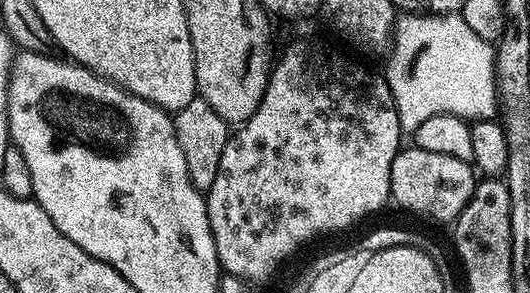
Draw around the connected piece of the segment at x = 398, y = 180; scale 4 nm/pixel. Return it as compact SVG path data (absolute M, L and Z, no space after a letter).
M414 144L409 148L400 149L399 155L393 160L391 169L391 198L399 206L404 206L407 210L412 210L415 214L424 214L436 223L443 218L451 217L461 213L465 204L473 196L477 175L474 174L472 163L453 160L453 156L441 156L438 152L425 152L421 147Z

